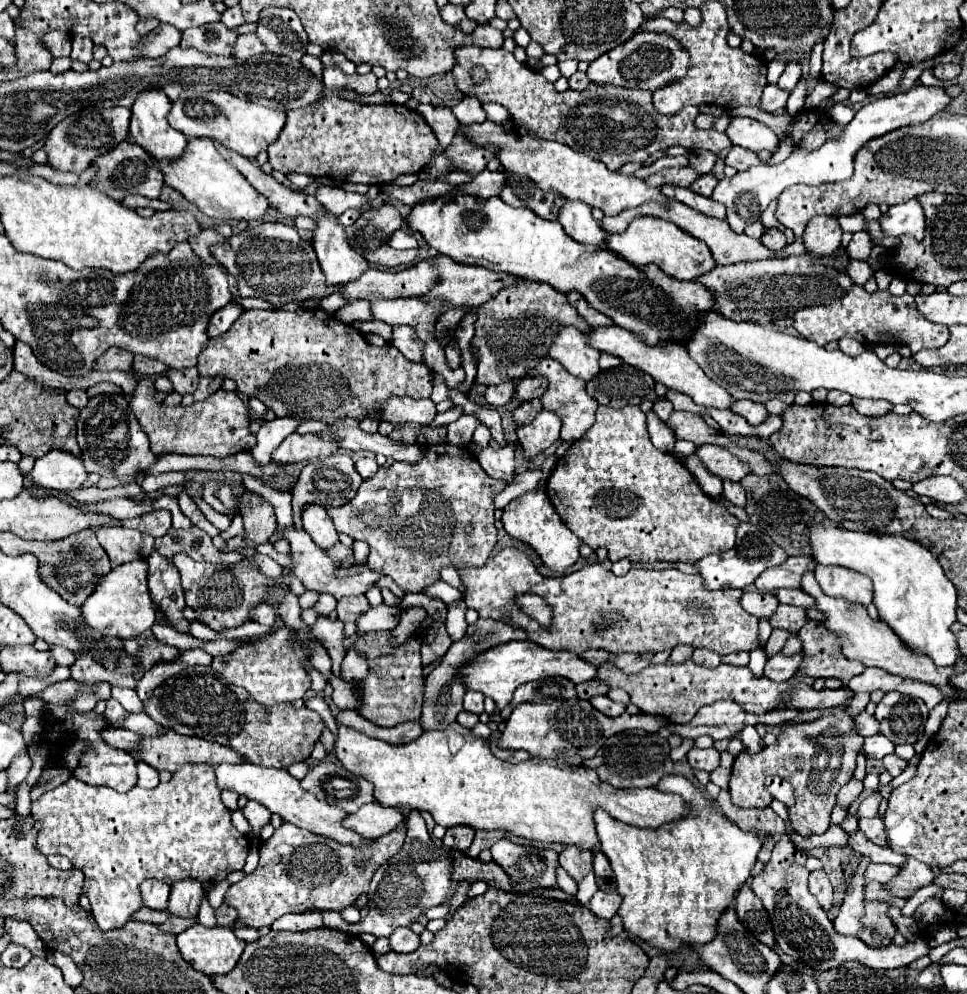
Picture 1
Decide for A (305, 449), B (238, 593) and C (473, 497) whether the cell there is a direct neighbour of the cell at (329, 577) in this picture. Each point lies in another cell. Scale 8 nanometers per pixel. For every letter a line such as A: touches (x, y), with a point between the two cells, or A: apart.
A: apart
B: apart
C: touches (375, 570)

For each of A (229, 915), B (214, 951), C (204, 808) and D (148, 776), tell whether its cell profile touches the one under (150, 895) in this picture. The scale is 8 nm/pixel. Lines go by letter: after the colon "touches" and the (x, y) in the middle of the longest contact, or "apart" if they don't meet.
A: apart
B: apart
C: touches (147, 879)
D: apart

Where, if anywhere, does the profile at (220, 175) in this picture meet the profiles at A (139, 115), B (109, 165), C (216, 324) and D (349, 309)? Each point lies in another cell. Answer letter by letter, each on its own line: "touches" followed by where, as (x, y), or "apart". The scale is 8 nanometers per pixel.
A: touches (176, 158)
B: touches (159, 170)
C: apart
D: apart

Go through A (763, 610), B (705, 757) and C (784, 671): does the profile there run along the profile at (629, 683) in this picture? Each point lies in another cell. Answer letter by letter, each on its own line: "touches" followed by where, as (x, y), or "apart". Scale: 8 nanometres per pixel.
A: apart
B: apart
C: touches (774, 679)

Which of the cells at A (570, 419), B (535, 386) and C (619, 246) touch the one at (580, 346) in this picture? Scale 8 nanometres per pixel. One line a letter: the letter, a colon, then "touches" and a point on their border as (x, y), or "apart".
A: touches (566, 369)
B: apart
C: apart

